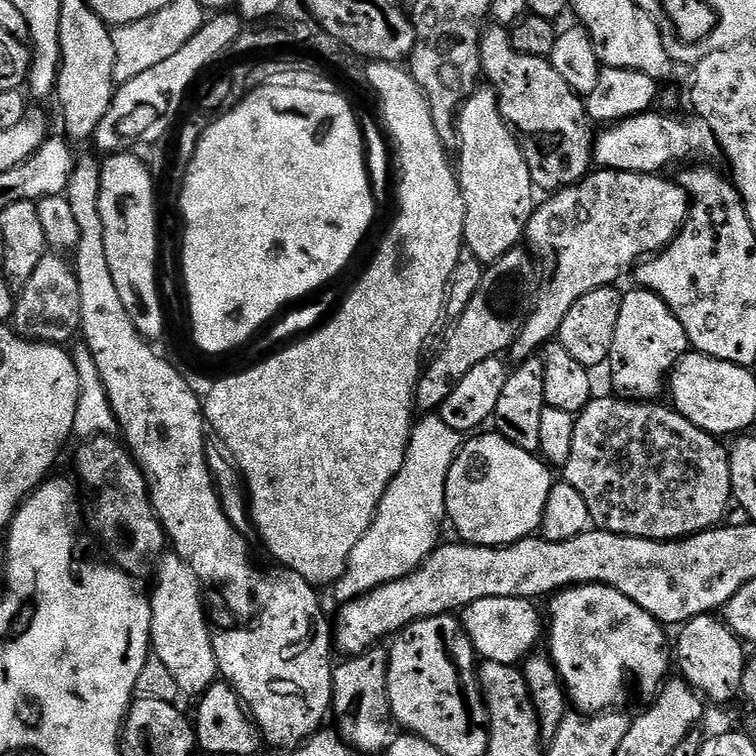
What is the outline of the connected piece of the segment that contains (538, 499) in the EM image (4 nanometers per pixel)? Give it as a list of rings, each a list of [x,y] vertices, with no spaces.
[[[495,430],[481,431],[461,443],[460,453],[450,466],[446,482],[447,519],[456,527],[460,535],[457,537],[466,544],[505,548],[507,544],[527,540],[542,522],[546,498],[554,483],[552,475],[553,469],[537,453],[522,450],[522,446],[514,446],[514,442],[502,438]]]

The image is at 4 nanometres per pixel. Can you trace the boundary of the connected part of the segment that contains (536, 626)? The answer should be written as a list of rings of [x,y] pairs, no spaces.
[[[482,598],[478,602],[466,605],[462,609],[462,623],[477,657],[481,661],[502,662],[513,666],[527,660],[537,647],[536,642],[542,638],[542,624],[540,628],[540,616],[536,613],[536,606],[531,600],[518,598]]]

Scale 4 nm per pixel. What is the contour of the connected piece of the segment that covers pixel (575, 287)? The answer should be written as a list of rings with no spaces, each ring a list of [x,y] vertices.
[[[592,170],[583,180],[577,184],[570,185],[569,188],[562,188],[559,192],[551,193],[547,197],[548,201],[544,205],[537,207],[533,211],[532,217],[528,220],[526,229],[526,247],[533,257],[552,256],[552,273],[544,280],[544,285],[539,285],[538,291],[534,296],[534,303],[531,305],[527,318],[524,324],[520,327],[519,334],[516,335],[516,340],[513,342],[510,349],[511,355],[516,355],[516,358],[527,358],[533,354],[539,353],[544,345],[557,339],[560,327],[562,326],[562,318],[566,318],[566,313],[570,311],[570,306],[574,306],[574,302],[578,302],[578,298],[582,298],[582,294],[590,294],[590,290],[598,290],[606,288],[617,283],[616,279],[623,274],[624,271],[631,269],[637,262],[643,261],[645,258],[651,257],[653,254],[662,251],[674,237],[680,232],[681,225],[684,224],[685,217],[688,216],[689,198],[687,192],[680,187],[673,179],[663,180],[665,177],[660,174],[651,172],[614,172],[611,170]]]

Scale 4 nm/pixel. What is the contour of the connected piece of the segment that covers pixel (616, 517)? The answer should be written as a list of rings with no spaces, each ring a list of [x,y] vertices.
[[[597,395],[572,421],[572,441],[570,442],[570,462],[562,470],[563,483],[574,486],[582,498],[586,498],[588,519],[599,531],[613,532],[634,538],[647,540],[678,540],[686,536],[694,536],[697,532],[706,532],[709,528],[717,527],[727,510],[728,504],[733,503],[732,487],[730,486],[730,466],[728,448],[717,437],[703,432],[694,422],[690,422],[682,413],[671,406],[656,404],[660,402],[637,402],[631,398],[617,398]]]

